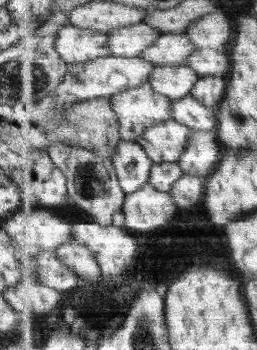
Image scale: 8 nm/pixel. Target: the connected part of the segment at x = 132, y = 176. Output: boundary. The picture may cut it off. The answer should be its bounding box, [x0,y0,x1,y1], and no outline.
[111,140,154,194]

